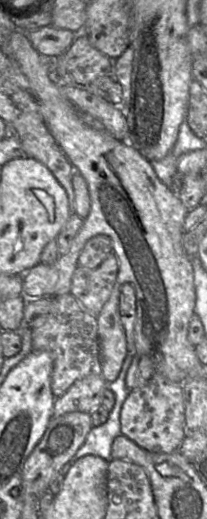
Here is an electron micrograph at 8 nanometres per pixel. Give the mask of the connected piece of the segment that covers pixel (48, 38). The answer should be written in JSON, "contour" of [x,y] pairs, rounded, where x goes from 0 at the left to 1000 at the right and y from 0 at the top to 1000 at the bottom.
{"contour":[[[217,50],[121,62],[155,89],[198,104],[242,110],[300,106],[362,79],[367,64],[261,50]]]}

